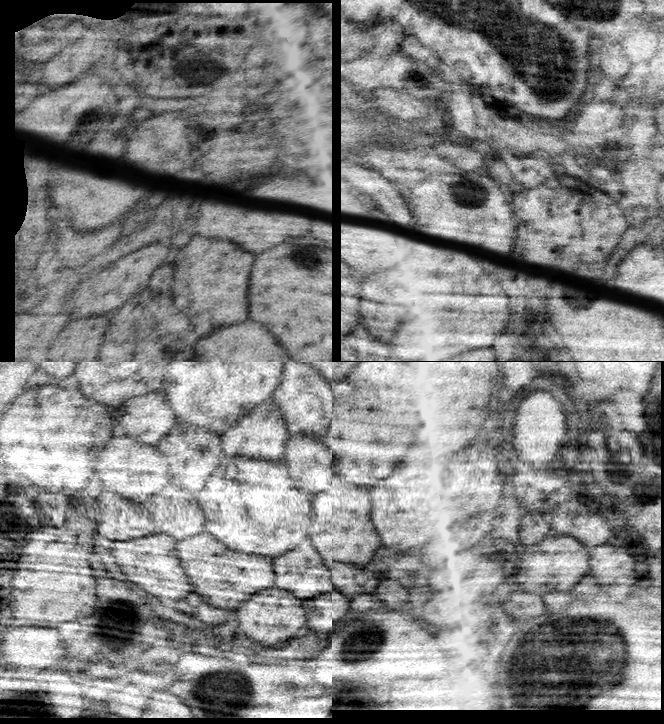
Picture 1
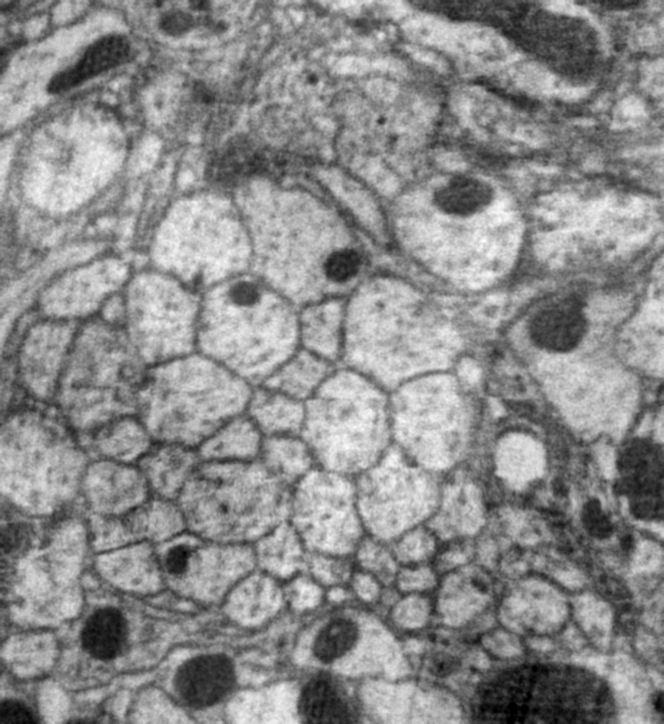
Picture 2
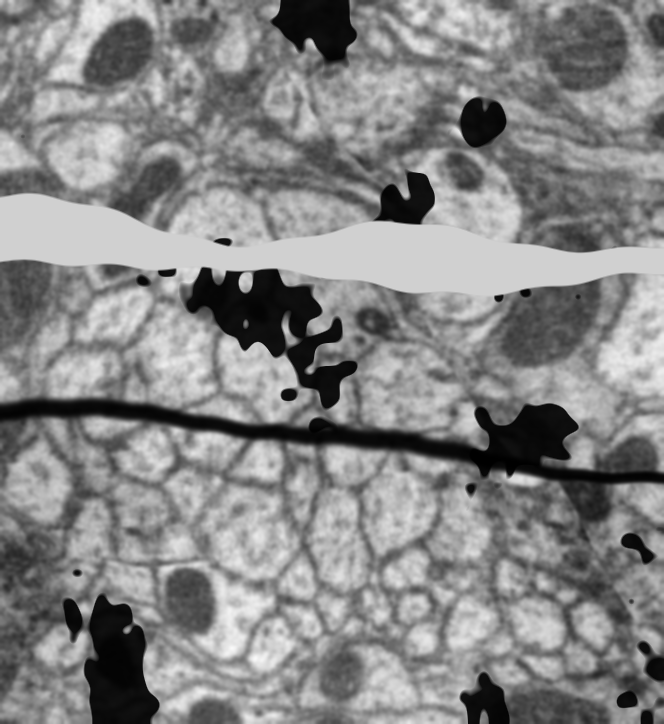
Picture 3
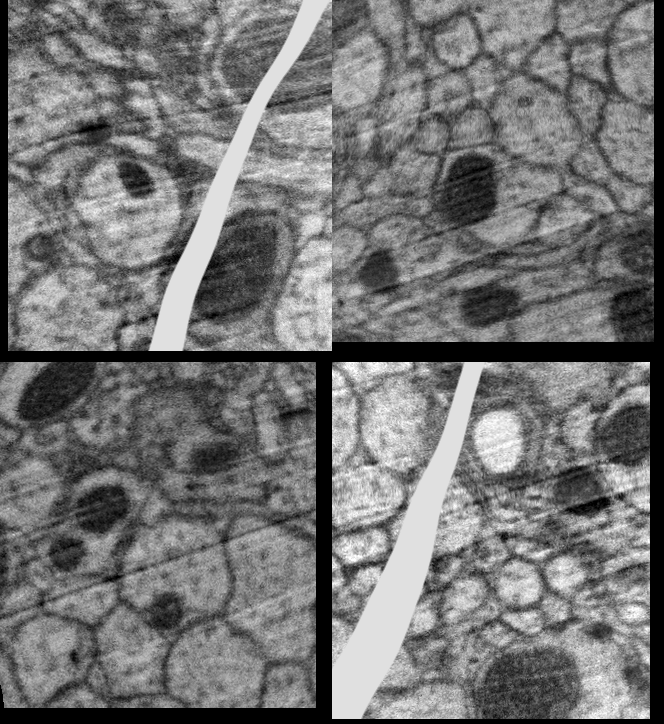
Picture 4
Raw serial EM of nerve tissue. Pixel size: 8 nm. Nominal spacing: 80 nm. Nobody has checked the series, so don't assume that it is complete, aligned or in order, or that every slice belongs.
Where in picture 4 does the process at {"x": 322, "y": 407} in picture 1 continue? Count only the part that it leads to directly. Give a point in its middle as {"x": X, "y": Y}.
{"x": 590, "y": 58}

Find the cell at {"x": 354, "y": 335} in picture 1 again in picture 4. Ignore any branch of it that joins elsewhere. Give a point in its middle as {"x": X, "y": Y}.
{"x": 593, "y": 16}

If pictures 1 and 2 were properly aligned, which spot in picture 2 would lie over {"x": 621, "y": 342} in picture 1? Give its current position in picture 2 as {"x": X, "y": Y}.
{"x": 598, "y": 384}

